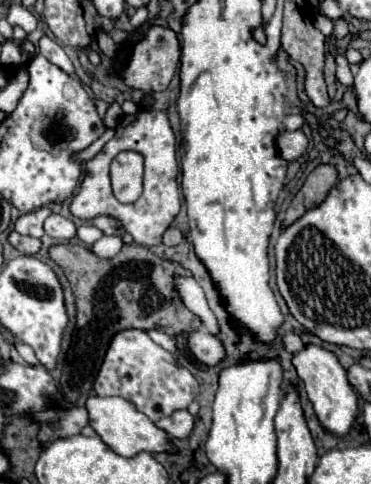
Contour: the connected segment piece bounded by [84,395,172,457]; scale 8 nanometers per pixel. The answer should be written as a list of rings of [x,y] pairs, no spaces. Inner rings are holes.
[[[92,395],[86,399],[86,411],[90,415],[90,427],[96,431],[96,435],[118,455],[122,457],[134,457],[140,451],[158,453],[172,449],[168,443],[168,435],[158,429],[144,413],[136,411],[126,399],[122,397],[98,397]]]

